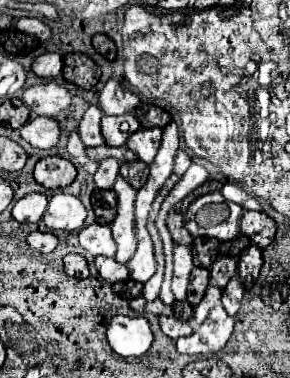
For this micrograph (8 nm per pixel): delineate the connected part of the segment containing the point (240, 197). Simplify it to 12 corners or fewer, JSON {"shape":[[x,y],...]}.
{"shape":[[224,184],[222,196],[230,202],[244,204],[250,194],[238,184]]}

